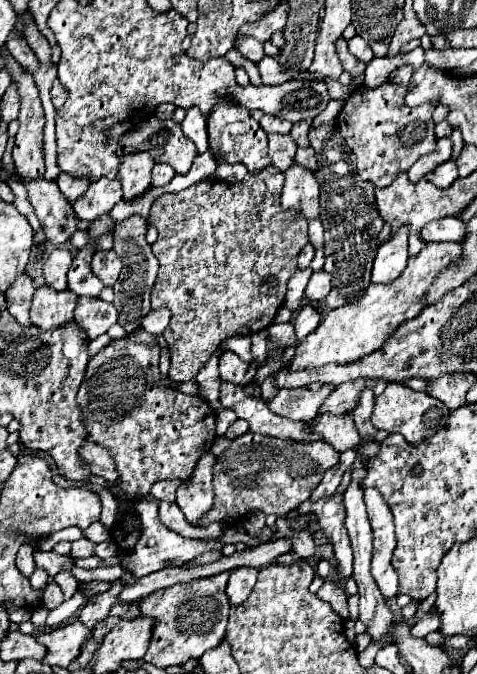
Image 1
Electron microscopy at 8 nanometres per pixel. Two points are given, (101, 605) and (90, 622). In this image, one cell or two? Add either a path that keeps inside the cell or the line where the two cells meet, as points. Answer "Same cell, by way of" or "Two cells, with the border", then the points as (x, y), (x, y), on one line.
Same cell, by way of (98, 613)

